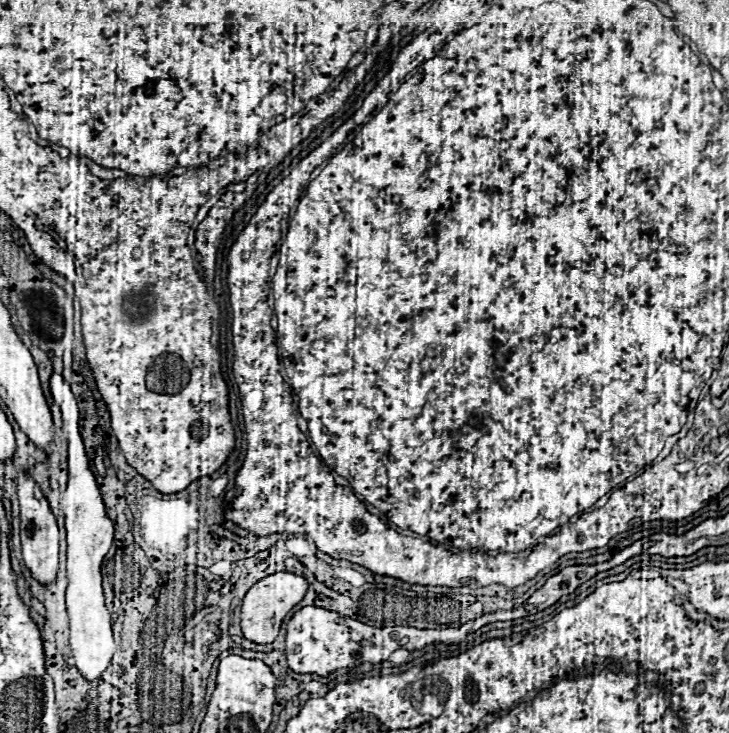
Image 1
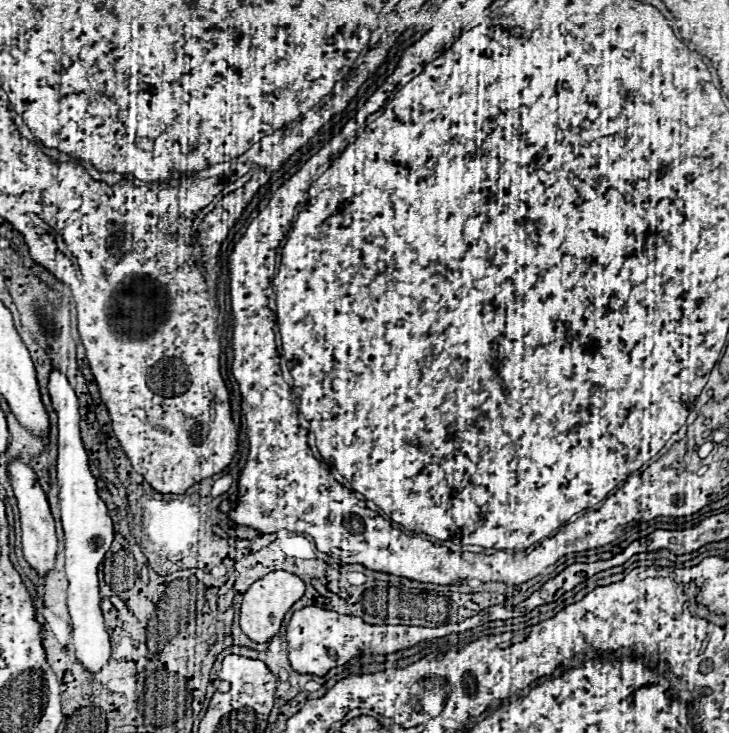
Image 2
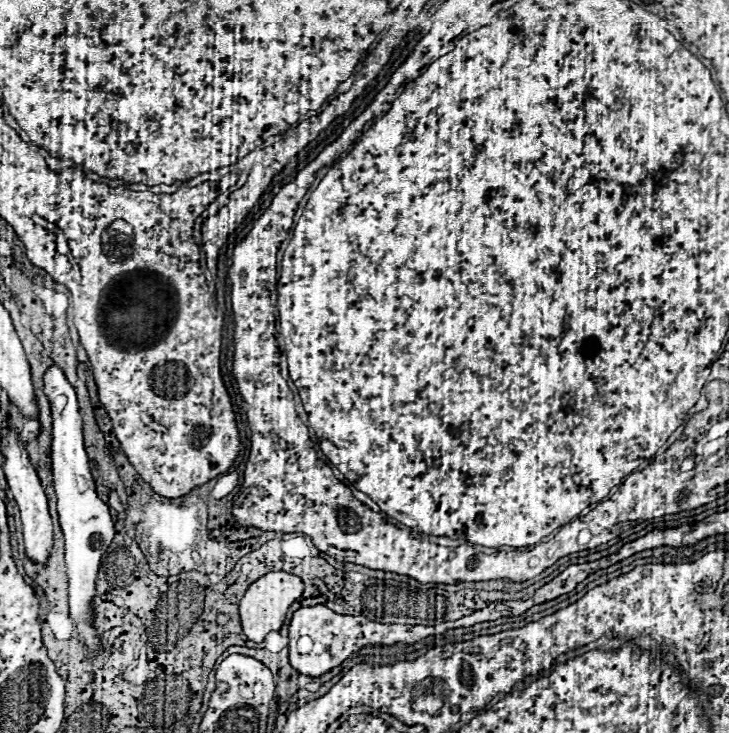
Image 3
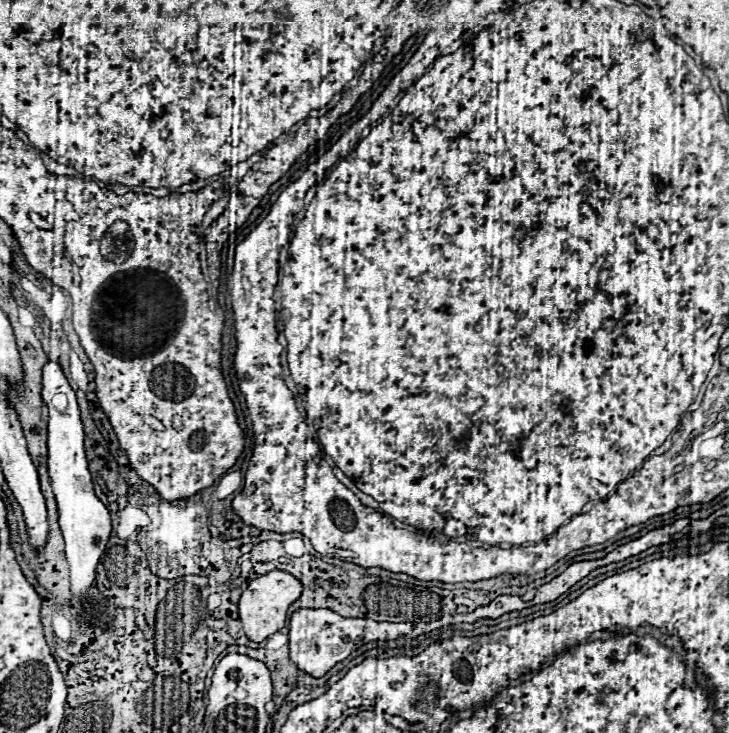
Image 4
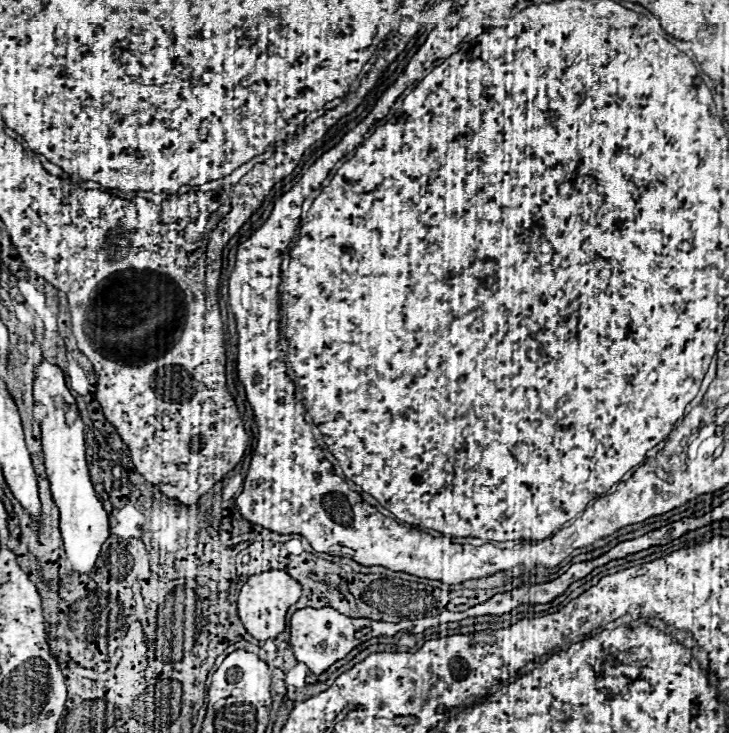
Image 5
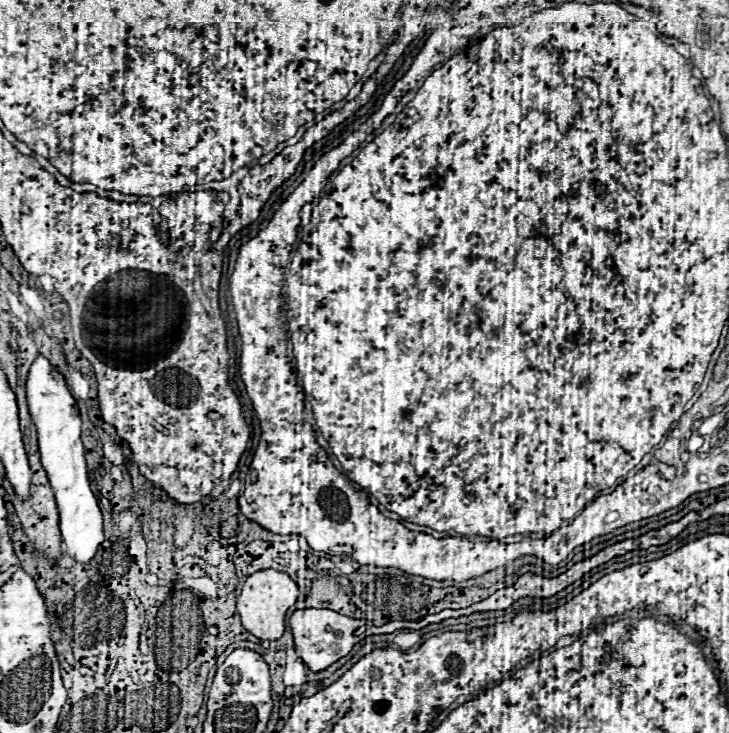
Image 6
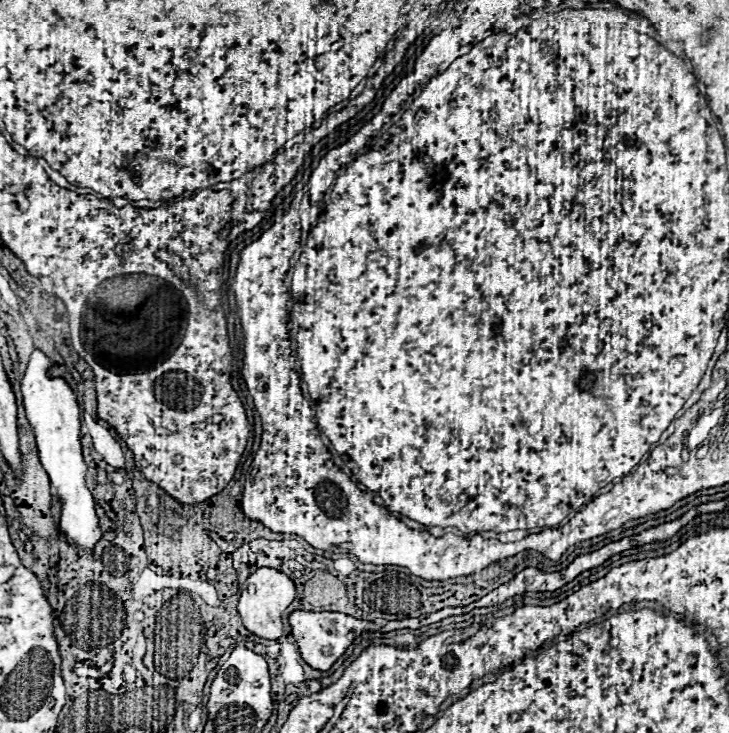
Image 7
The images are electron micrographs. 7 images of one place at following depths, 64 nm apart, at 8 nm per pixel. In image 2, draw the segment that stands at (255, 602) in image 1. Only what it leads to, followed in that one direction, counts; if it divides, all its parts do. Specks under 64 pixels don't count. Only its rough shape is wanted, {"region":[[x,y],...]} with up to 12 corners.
{"region":[[284,570],[244,594],[240,628],[258,644],[278,634],[304,582]]}

